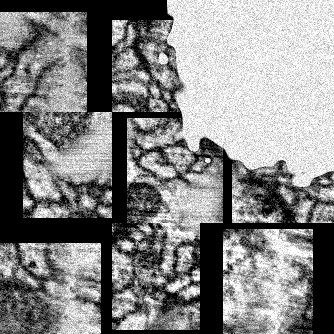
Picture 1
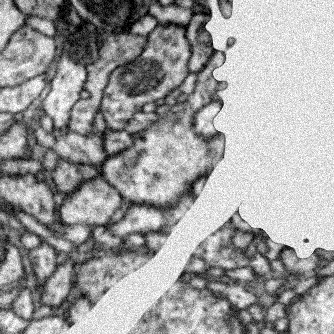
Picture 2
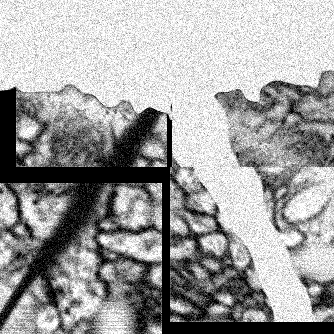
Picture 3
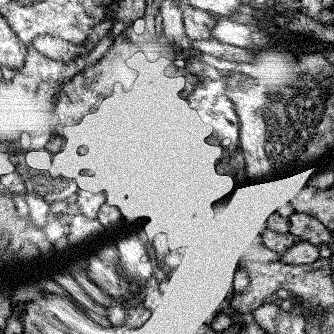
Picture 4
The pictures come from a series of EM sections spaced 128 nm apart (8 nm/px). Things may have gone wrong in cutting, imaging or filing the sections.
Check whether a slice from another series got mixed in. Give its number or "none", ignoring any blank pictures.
none

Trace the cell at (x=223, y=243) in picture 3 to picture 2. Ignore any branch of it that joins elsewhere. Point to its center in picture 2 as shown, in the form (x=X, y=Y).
(x=32, y=196)

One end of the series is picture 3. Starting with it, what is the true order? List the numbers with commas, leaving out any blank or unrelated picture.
3, 4, 1, 2

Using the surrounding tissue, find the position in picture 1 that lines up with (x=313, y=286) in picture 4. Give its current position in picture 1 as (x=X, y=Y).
(x=150, y=214)

